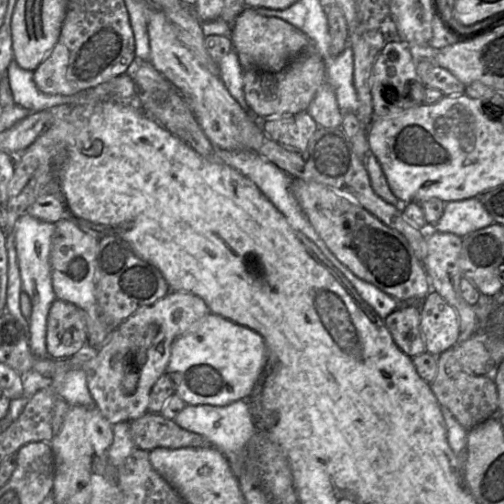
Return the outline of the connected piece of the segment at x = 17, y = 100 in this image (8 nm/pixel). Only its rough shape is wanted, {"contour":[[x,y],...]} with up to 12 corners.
{"contour":[[14,59],[7,74],[14,103],[31,113],[79,103],[81,94],[41,92]]}

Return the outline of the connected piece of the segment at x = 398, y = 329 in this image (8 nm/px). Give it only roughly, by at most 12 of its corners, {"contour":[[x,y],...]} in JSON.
{"contour":[[401,305],[384,320],[411,358],[426,350],[420,305]]}

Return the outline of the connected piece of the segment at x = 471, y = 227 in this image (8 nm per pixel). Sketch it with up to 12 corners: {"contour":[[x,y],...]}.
{"contour":[[479,197],[445,203],[430,229],[464,236],[494,223]]}

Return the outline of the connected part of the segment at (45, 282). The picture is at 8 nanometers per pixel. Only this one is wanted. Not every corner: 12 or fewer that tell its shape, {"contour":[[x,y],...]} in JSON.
{"contour":[[28,213],[14,226],[22,291],[32,305],[30,349],[48,357],[56,300],[49,260],[54,223]]}

